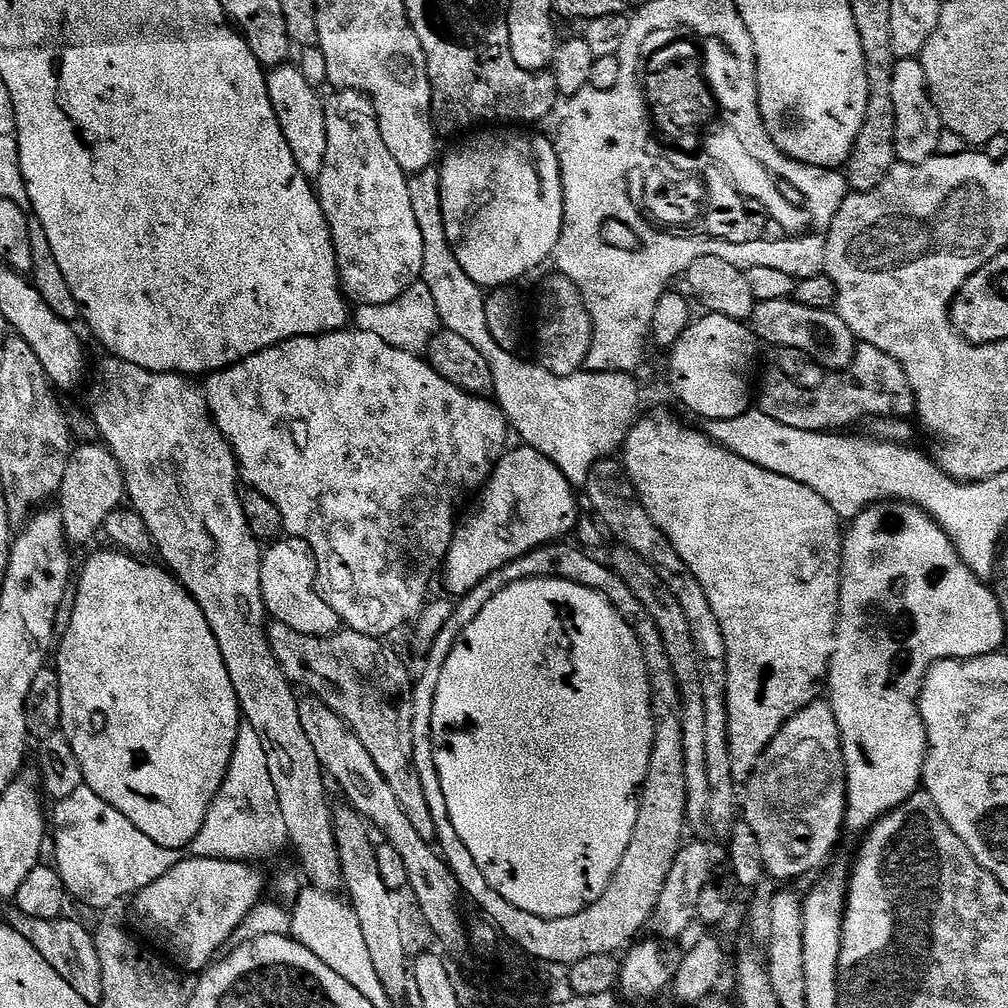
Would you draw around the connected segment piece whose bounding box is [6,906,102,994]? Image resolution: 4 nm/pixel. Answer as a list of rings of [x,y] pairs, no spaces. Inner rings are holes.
[[[9,908],[7,923],[15,932],[22,934],[22,938],[26,938],[26,942],[30,942],[30,946],[34,946],[34,950],[38,950],[38,954],[42,954],[42,958],[50,962],[62,978],[66,978],[66,982],[70,982],[70,987],[85,994],[99,994],[102,991],[102,962],[98,958],[96,938],[91,931],[87,932],[76,918],[39,920],[21,908]]]

